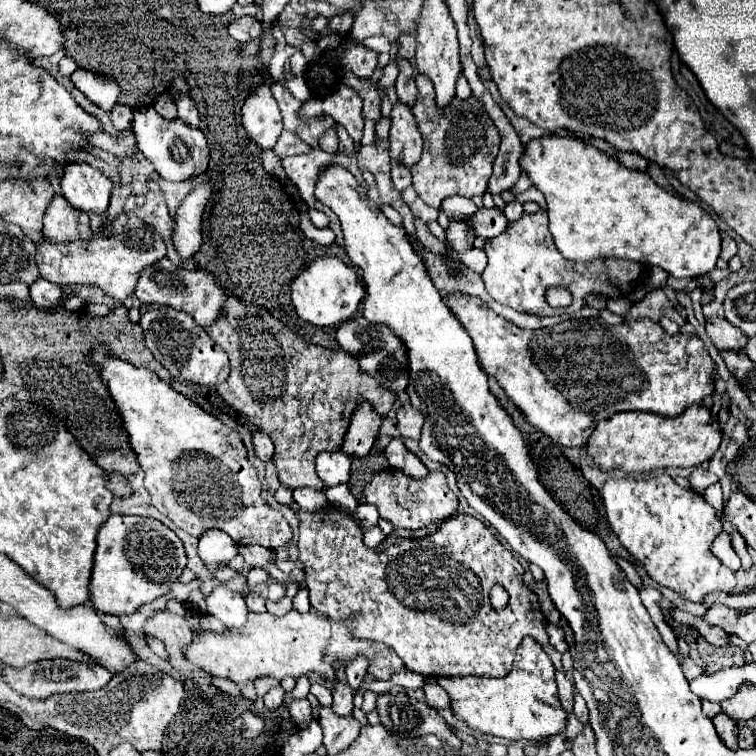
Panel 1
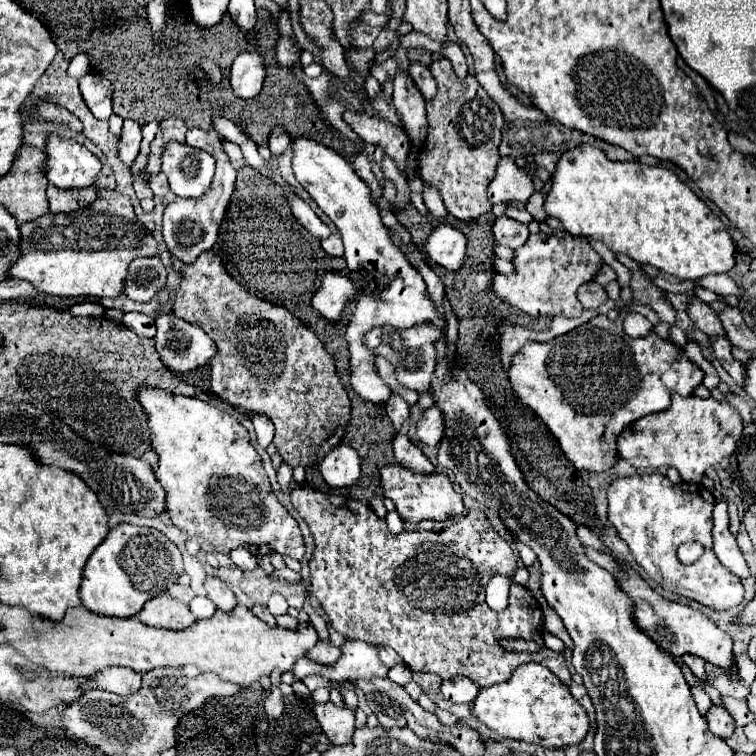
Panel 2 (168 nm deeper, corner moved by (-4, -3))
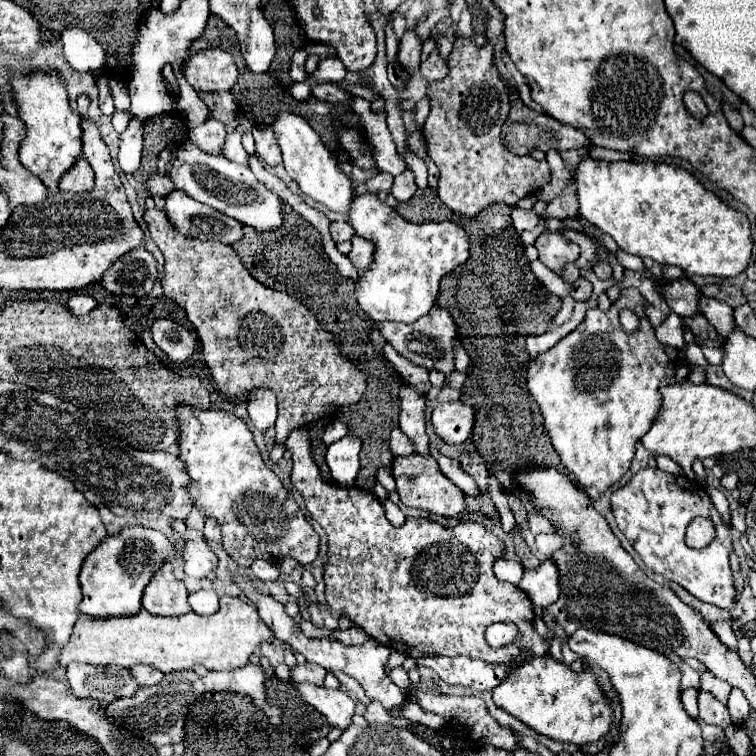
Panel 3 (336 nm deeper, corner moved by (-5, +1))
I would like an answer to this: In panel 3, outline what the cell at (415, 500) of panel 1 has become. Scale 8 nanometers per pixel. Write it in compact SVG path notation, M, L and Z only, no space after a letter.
M399 456L393 460L393 478L397 482L397 492L401 496L401 504L407 508L421 508L441 516L457 516L465 510L463 492L439 470L439 464L433 456Z

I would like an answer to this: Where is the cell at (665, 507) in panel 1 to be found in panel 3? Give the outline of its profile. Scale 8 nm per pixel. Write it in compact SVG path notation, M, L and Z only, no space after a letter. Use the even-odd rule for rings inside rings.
M645 468L639 470L625 486L611 492L611 510L619 530L633 544L647 568L681 584L695 598L715 604L717 608L731 608L735 604L737 588L729 564L729 554L733 552L731 530L721 524L721 518L701 484L687 476L671 476L659 468ZM697 516L713 520L717 532L705 550L691 550L683 540L689 520Z

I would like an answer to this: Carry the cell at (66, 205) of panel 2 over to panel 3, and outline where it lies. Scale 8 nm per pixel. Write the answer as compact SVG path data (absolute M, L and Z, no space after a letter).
M81 158L81 160L77 160L75 168L71 168L69 172L65 172L61 176L59 192L75 192L75 194L89 192L93 188L93 178L95 178L93 168L89 166L89 162L85 158Z

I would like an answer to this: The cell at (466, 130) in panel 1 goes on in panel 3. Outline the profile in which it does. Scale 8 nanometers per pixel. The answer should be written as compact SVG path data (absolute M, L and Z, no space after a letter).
M457 36L455 44L453 44L453 52L447 60L449 74L443 80L433 82L427 88L431 112L423 126L423 138L427 142L431 160L441 170L437 194L445 206L449 206L453 212L463 214L463 216L475 216L489 204L497 204L497 202L513 206L517 200L521 200L533 192L539 192L551 178L549 164L545 160L539 162L531 156L523 156L523 158L515 156L509 150L505 150L505 146L501 144L501 126L509 112L509 88L501 80L501 76L493 64L495 44L497 44L497 40L495 42L487 40L485 46L477 48L471 38Z

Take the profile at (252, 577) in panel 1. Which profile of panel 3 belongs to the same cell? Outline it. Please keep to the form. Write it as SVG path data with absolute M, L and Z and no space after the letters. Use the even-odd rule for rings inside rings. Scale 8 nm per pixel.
M305 428L289 436L287 448L293 452L291 484L303 496L311 518L321 524L329 538L323 582L325 598L333 614L349 618L355 626L363 628L367 636L411 658L469 656L489 664L513 664L525 660L523 650L529 652L529 658L549 656L549 644L533 628L535 614L531 598L517 586L499 582L493 574L495 560L505 552L501 538L483 524L471 520L461 520L455 528L445 528L431 518L407 518L401 528L395 528L385 518L385 510L371 490L329 486L319 478L319 468L311 458L309 434ZM495 622L513 622L519 628L521 638L509 646L491 648L485 642L485 630Z

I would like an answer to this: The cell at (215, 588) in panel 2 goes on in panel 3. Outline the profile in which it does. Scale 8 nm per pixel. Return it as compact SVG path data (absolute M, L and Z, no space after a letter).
M189 528L185 532L183 540L185 540L185 550L183 550L185 574L193 576L193 578L207 578L207 576L215 574L219 560L213 554L207 540L203 538L203 534Z

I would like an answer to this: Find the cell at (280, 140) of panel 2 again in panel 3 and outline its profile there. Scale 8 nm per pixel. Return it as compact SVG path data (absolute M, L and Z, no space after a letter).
M253 128L253 136L255 136L255 148L257 154L269 164L269 166L277 166L281 164L281 148L277 144L277 138L273 136L271 128Z

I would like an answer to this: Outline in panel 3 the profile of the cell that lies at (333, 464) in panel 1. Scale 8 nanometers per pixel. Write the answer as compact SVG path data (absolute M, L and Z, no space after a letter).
M345 436L327 448L325 460L331 470L331 476L339 484L353 486L355 476L359 472L359 452L361 440L355 436Z

